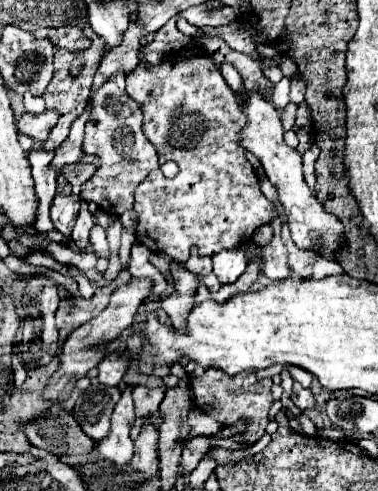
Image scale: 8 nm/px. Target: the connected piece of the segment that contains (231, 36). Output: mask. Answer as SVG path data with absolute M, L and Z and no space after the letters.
M232 22L232 24L228 24L228 26L216 26L216 28L206 26L206 28L204 28L204 36L206 36L206 38L220 36L232 50L242 52L242 54L254 54L254 52L256 52L250 34L248 34L238 22Z

